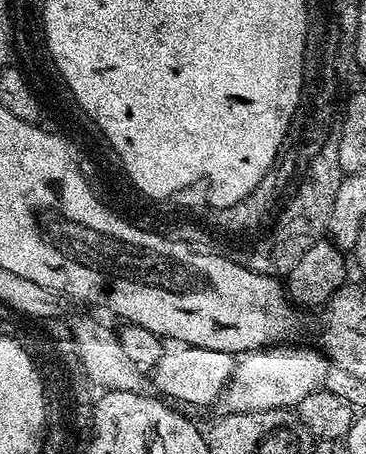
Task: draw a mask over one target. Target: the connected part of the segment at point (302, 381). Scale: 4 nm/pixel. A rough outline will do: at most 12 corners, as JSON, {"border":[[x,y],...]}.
{"border":[[273,345],[245,354],[225,412],[294,409],[323,388],[319,350]]}

